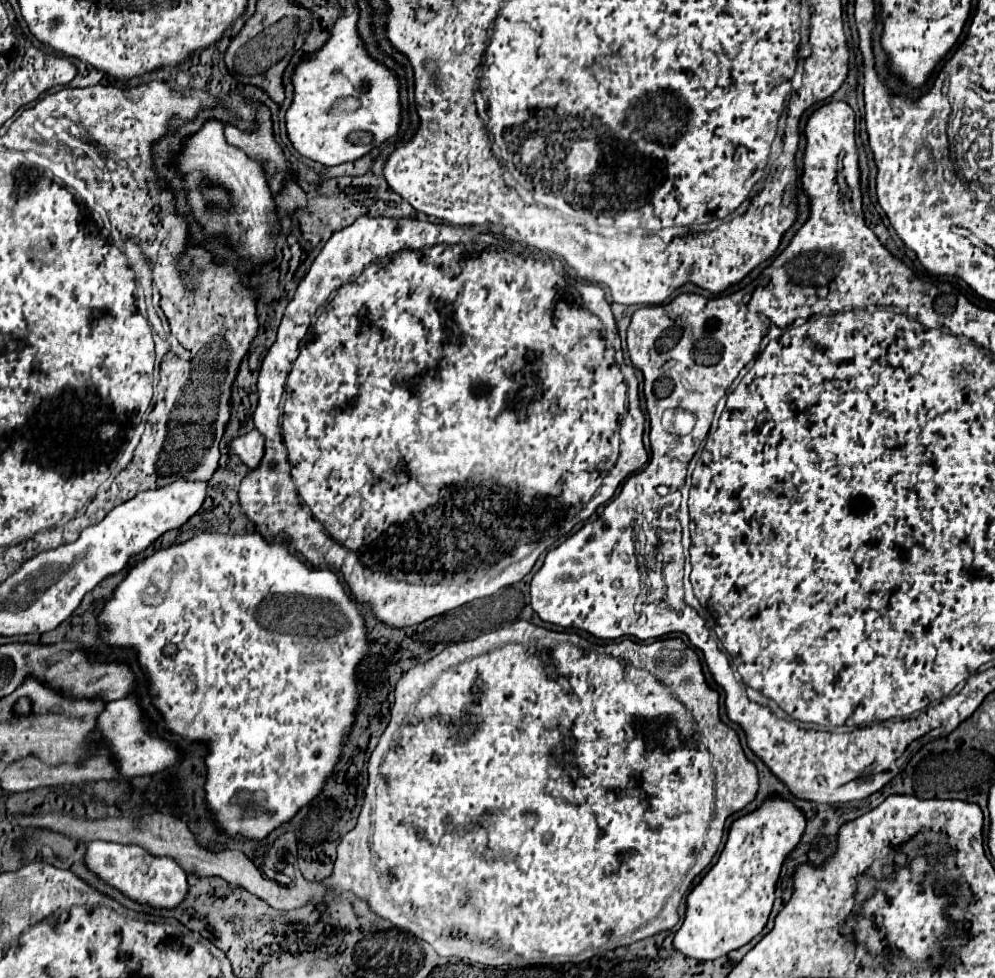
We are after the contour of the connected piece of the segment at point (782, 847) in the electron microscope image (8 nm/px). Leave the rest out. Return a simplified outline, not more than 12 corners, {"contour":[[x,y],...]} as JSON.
{"contour":[[777,793],[735,819],[673,949],[759,935],[805,813]]}

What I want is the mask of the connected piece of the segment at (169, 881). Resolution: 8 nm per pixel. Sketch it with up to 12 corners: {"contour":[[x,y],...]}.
{"contour":[[87,845],[105,883],[153,907],[177,907],[187,875],[137,845]]}

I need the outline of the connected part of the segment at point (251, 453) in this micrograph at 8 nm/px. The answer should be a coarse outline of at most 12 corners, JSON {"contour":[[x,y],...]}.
{"contour":[[257,429],[233,437],[229,449],[249,467],[257,467],[263,437]]}

